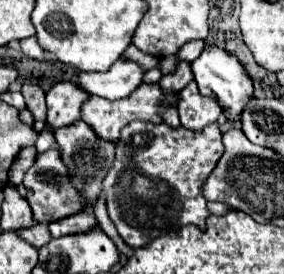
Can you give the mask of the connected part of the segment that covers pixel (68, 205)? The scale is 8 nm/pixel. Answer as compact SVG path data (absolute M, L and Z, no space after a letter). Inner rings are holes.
M48 149L36 157L34 165L24 175L24 187L28 191L26 201L30 203L36 221L54 221L82 211L82 199L78 199L78 191L70 187L68 171L60 161L60 155L56 149Z

